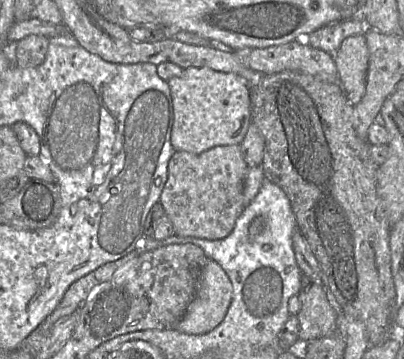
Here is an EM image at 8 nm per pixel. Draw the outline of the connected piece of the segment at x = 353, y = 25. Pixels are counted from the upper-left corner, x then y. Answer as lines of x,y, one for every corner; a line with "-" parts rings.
346,19
319,28
306,35
304,40
314,48
335,54
344,39
352,35
364,34
368,29
362,19

